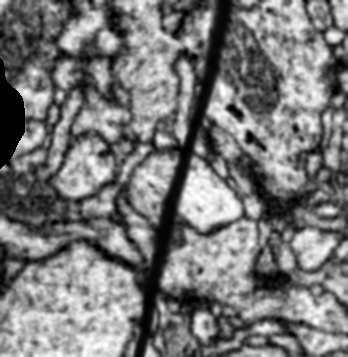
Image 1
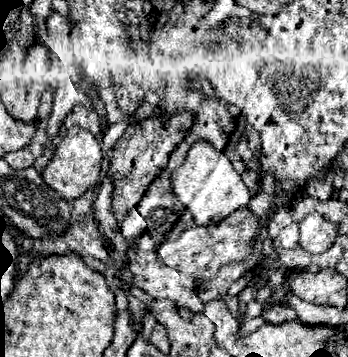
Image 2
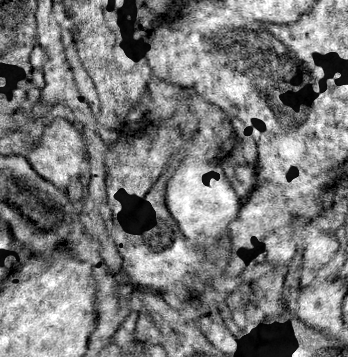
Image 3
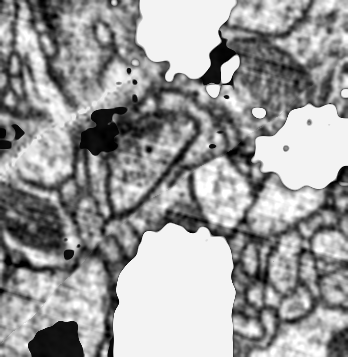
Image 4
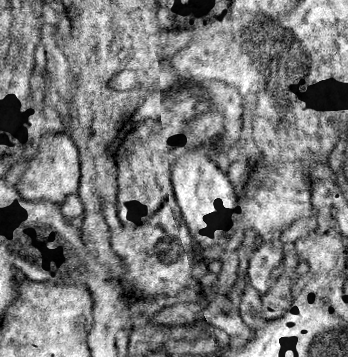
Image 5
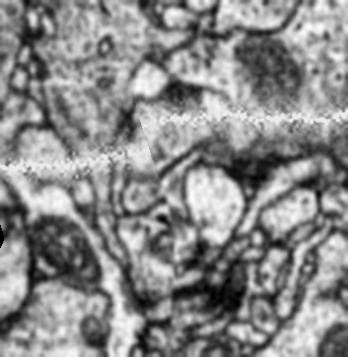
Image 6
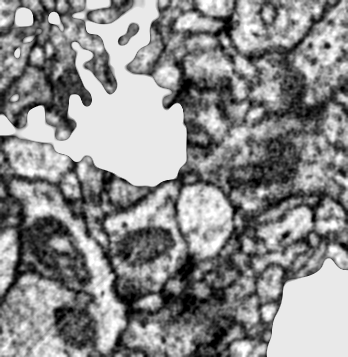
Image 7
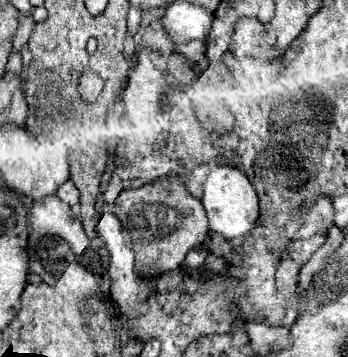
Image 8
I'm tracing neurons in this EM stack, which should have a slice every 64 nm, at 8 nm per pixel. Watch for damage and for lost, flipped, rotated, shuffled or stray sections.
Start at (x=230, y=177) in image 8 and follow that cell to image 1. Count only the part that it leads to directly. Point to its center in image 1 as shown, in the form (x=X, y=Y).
(x=203, y=199)

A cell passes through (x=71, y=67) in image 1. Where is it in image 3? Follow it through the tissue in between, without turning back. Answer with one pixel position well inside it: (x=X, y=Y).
(x=39, y=57)

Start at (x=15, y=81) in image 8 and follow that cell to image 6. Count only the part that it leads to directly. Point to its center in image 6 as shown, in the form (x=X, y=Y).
(x=21, y=110)

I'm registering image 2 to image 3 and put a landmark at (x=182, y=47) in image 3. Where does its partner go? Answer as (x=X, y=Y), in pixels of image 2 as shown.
(x=185, y=46)

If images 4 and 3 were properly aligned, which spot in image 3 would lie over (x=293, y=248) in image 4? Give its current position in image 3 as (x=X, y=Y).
(x=282, y=261)

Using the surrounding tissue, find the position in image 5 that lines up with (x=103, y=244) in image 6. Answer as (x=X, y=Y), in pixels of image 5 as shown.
(x=93, y=251)

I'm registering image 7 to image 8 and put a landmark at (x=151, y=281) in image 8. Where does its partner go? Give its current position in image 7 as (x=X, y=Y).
(x=132, y=301)

